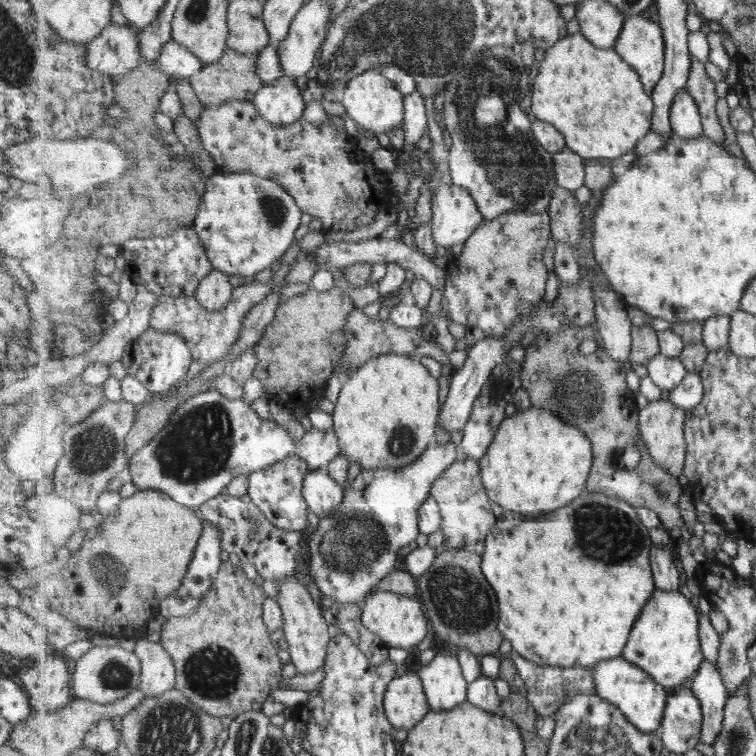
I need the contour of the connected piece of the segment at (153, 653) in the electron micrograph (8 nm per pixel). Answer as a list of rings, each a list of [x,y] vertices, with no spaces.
[[[137,641],[135,652],[141,659],[141,684],[145,696],[157,696],[176,688],[177,667],[161,642]]]

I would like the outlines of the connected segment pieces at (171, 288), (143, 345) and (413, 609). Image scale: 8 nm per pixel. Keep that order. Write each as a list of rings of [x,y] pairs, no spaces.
[[[193,228],[175,230],[167,238],[153,240],[129,240],[127,242],[127,272],[137,284],[147,286],[151,292],[161,295],[188,297],[197,294],[200,282],[213,270],[212,260],[208,256],[200,236]]]
[[[153,326],[132,340],[125,356],[121,358],[128,375],[143,382],[153,394],[171,390],[181,378],[187,376],[193,360],[192,351],[183,336],[167,330],[155,330]]]
[[[374,590],[367,597],[368,602],[362,613],[362,623],[381,638],[385,645],[408,651],[419,646],[421,640],[428,638],[431,623],[424,612],[424,604],[418,597],[408,597],[390,591]]]

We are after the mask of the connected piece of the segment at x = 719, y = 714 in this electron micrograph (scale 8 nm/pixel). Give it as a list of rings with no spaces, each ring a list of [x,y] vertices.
[[[704,657],[699,672],[689,681],[689,686],[702,704],[704,728],[701,745],[713,747],[723,730],[729,698],[718,664],[713,664],[709,658]]]

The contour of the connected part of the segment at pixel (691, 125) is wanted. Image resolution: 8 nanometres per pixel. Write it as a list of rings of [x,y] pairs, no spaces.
[[[687,88],[676,96],[670,118],[675,136],[685,139],[695,139],[704,135],[704,127],[699,106],[688,94]]]

